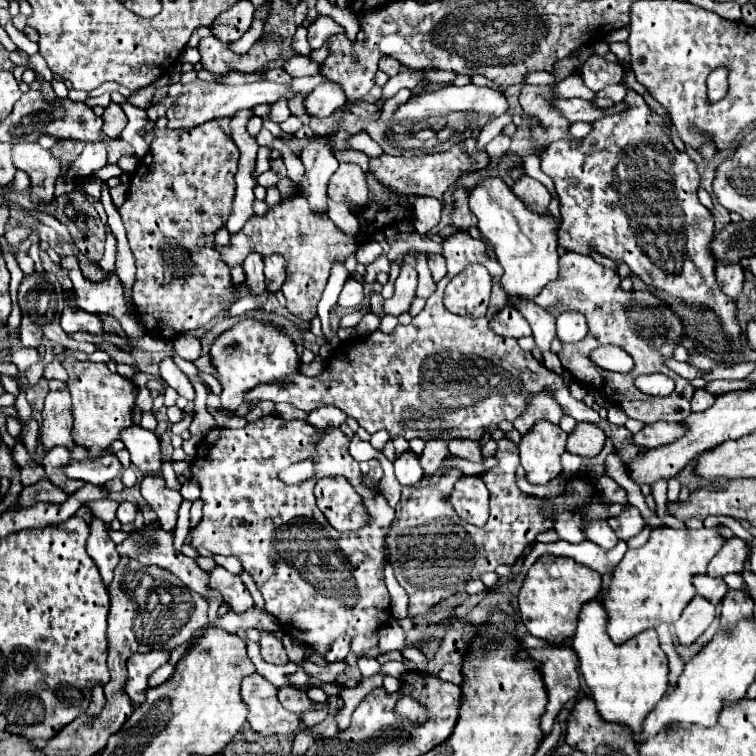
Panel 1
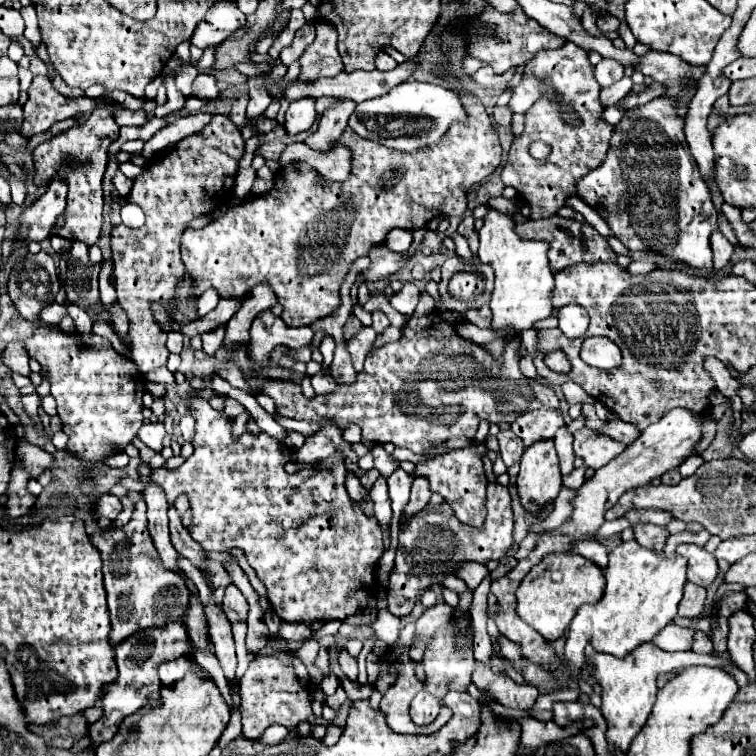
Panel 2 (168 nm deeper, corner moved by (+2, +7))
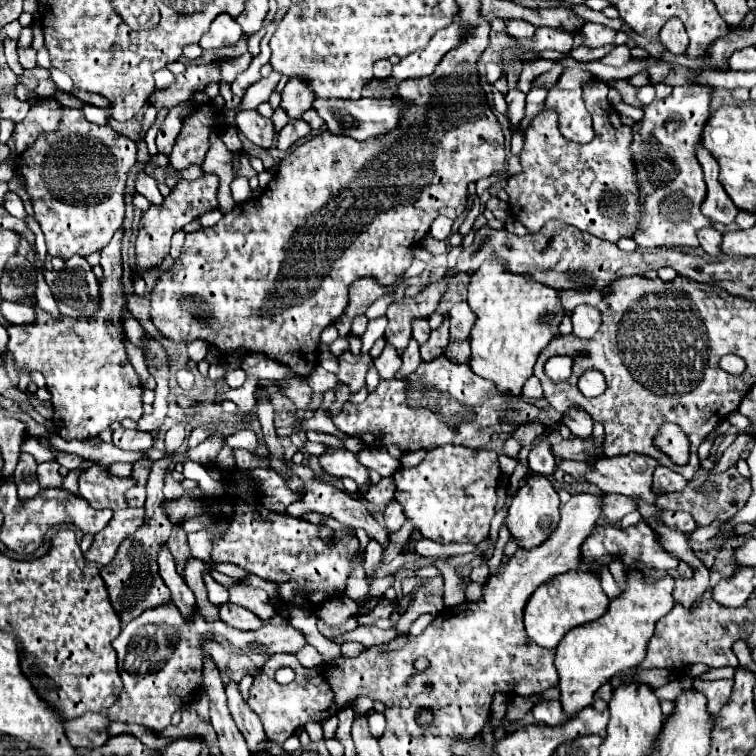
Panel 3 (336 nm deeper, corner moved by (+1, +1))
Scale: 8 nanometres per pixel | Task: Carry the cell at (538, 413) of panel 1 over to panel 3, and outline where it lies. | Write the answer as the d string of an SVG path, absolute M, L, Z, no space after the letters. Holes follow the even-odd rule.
M548 437L542 439L538 443L538 447L534 447L528 455L528 463L530 463L530 469L534 473L540 473L540 475L546 475L550 477L554 473L554 467L556 467L556 461L554 461L554 455L552 455L552 449L550 449L550 443L548 443Z

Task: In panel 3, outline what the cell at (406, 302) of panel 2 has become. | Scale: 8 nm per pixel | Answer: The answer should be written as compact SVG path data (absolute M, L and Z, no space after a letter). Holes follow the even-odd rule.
M414 319L414 331L412 331L414 339L422 345L428 341L430 337L430 327L428 327L428 321L426 319Z

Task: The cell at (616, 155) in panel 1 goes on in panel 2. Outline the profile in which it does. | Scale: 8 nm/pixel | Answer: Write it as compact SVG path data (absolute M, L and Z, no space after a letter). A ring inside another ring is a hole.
M659 97L643 107L625 111L623 119L613 127L613 137L605 161L587 171L577 187L577 197L595 209L603 221L609 225L613 235L629 251L647 251L661 253L673 259L673 263L685 263L697 269L713 271L711 263L711 231L717 231L717 209L713 207L711 193L707 183L699 173L699 165L691 159L687 151L687 141L683 135L683 117L677 113L677 107L671 99Z

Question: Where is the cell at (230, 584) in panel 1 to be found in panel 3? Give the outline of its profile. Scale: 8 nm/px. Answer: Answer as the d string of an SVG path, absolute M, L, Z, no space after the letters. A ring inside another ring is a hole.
M224 603L220 607L220 619L224 623L228 623L230 627L236 627L236 629L258 629L264 625L264 621L260 621L252 611L240 607L240 605L234 605L234 603Z

